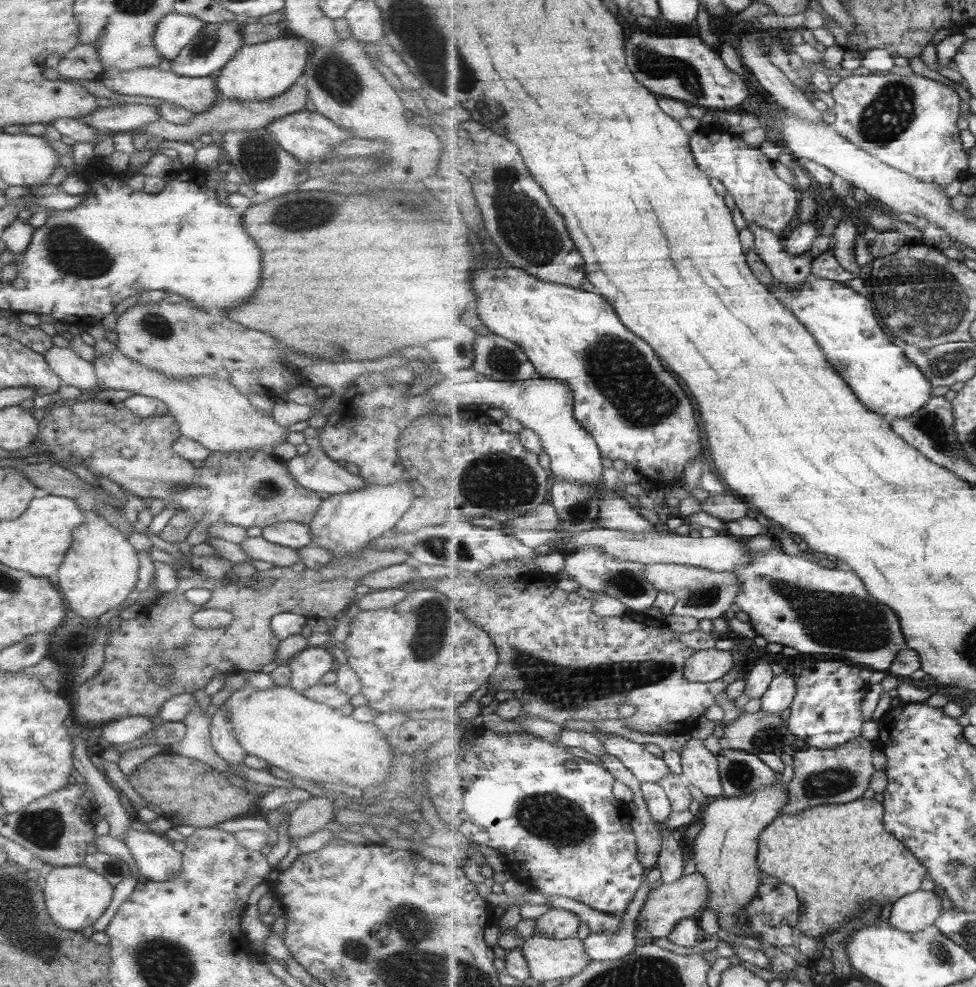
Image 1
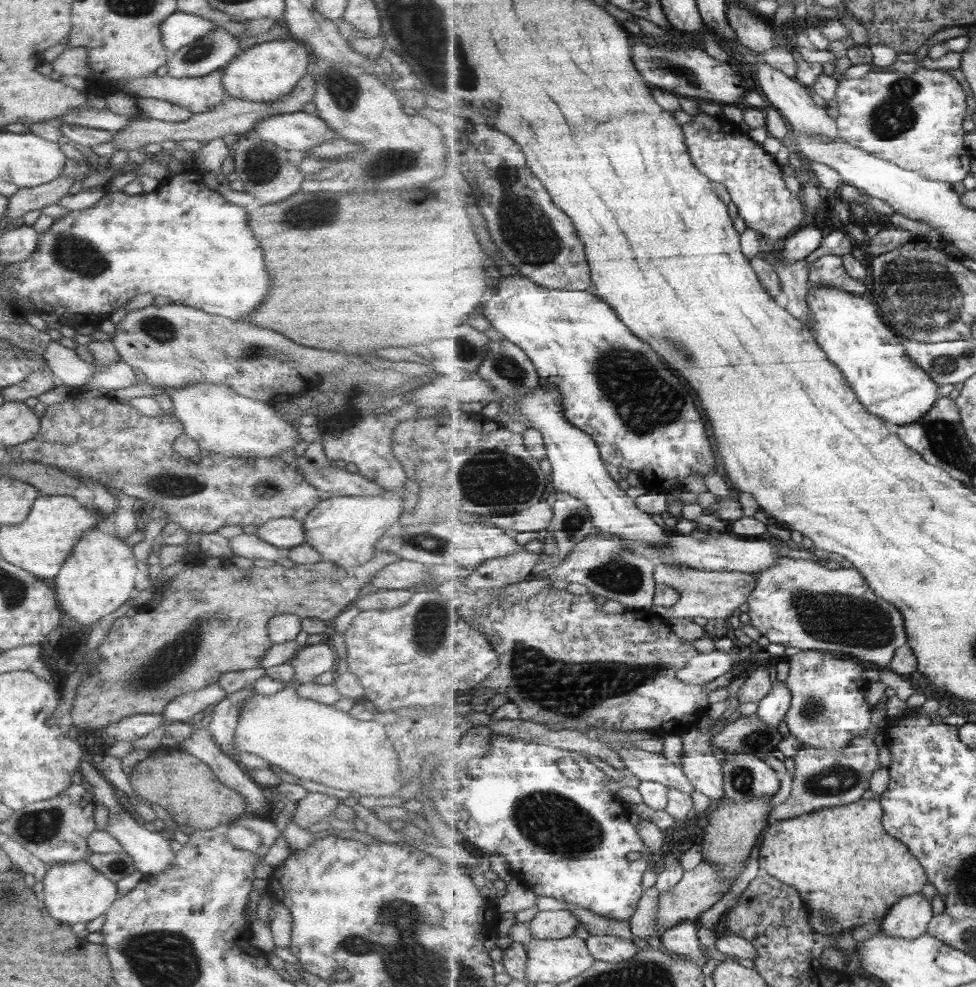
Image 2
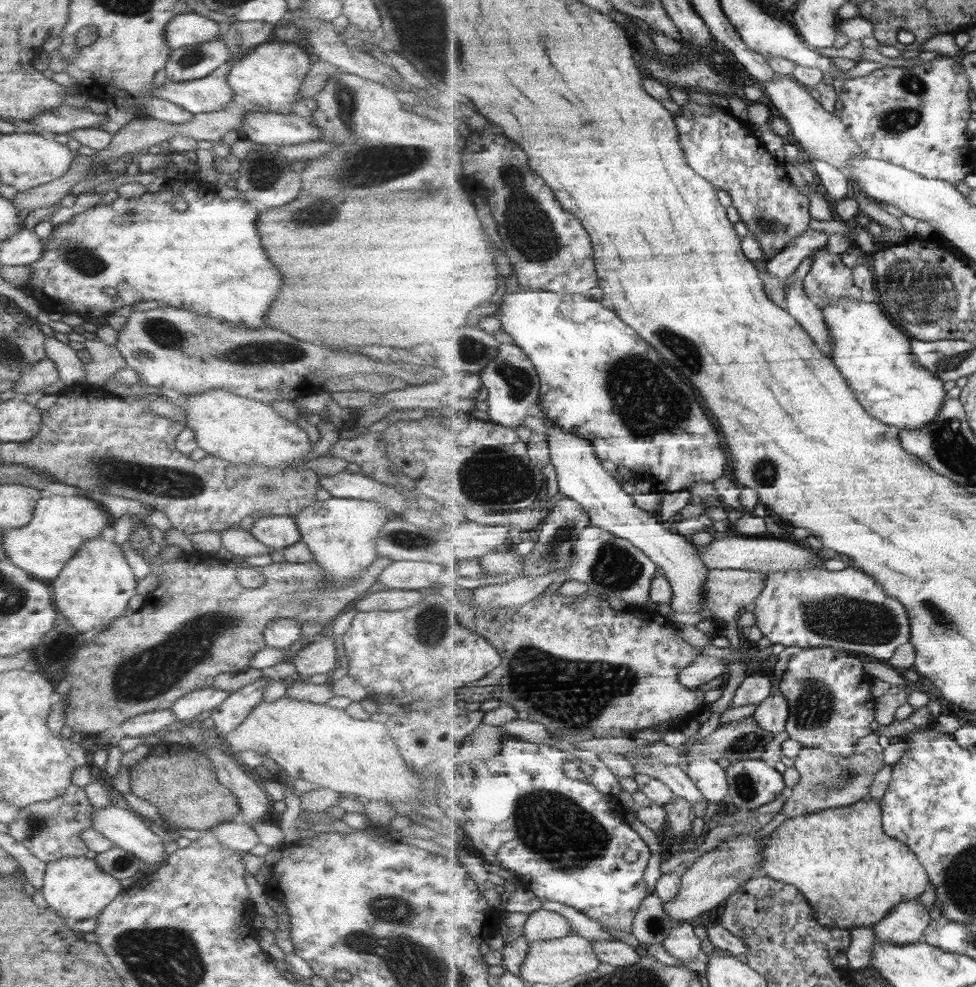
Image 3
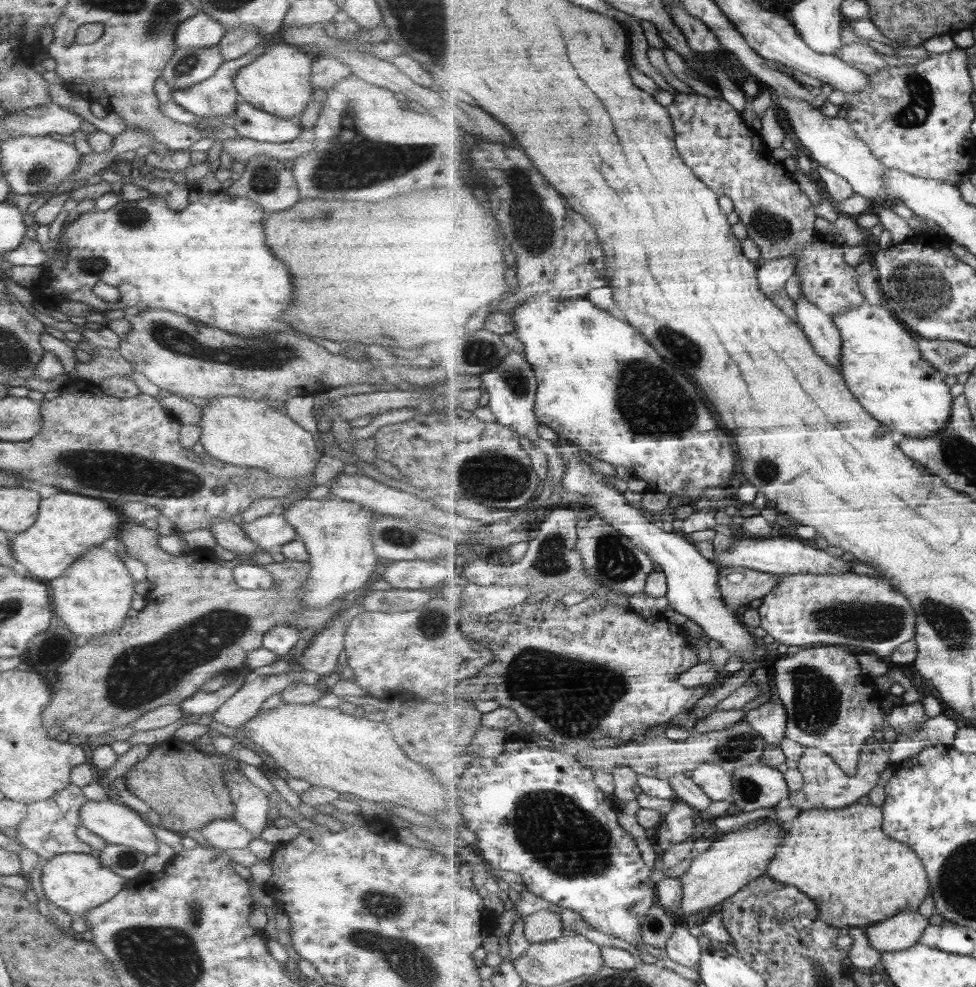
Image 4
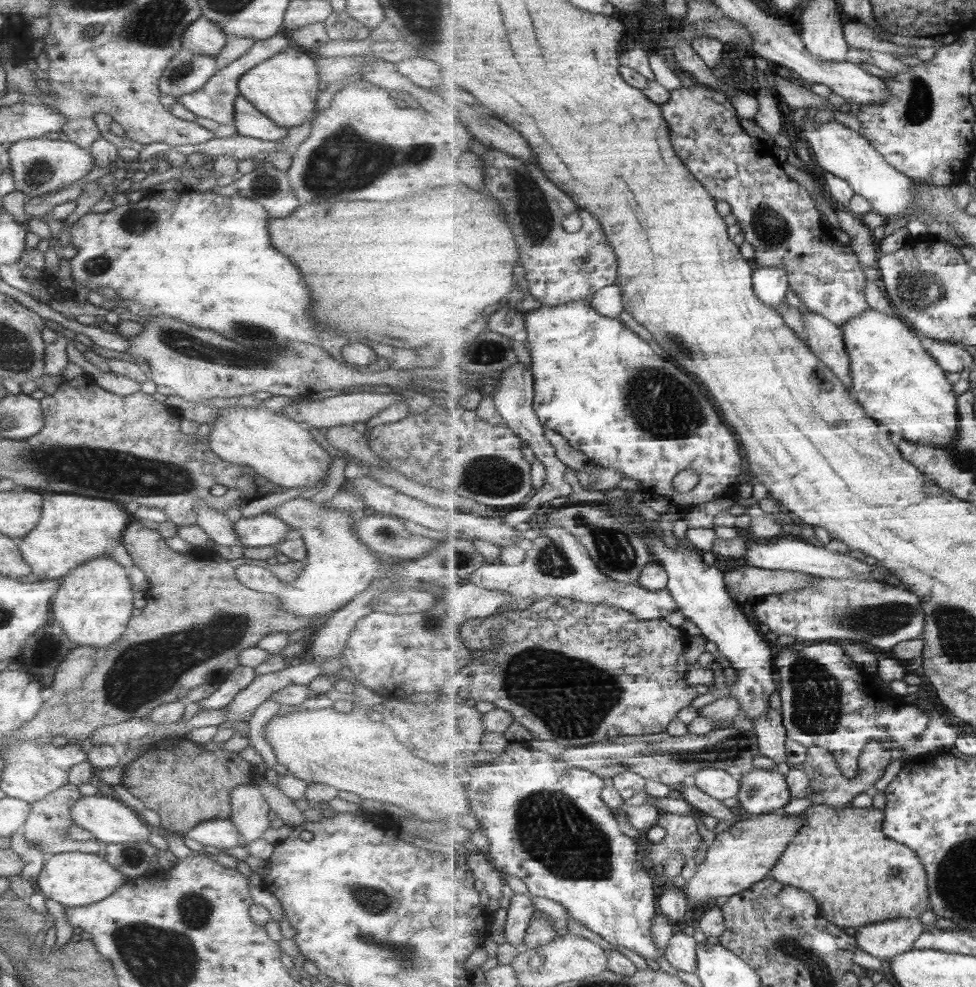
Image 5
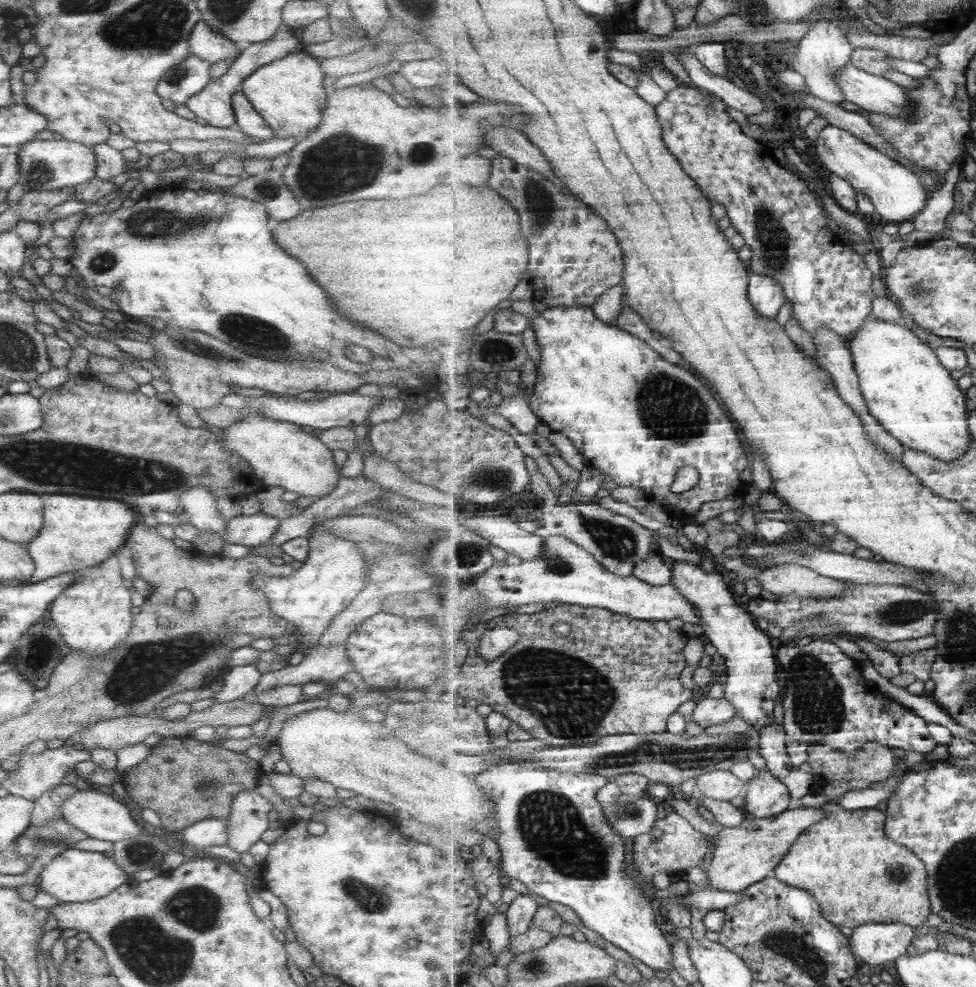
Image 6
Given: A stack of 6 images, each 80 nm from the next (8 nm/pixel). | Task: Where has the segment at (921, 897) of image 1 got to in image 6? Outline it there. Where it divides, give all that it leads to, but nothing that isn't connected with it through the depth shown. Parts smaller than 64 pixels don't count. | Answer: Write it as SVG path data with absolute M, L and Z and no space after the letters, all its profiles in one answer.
M869 924L857 927L850 936L852 950L860 961L861 967L881 966L885 962L894 962L908 954L908 948L915 940L915 926L907 924Z

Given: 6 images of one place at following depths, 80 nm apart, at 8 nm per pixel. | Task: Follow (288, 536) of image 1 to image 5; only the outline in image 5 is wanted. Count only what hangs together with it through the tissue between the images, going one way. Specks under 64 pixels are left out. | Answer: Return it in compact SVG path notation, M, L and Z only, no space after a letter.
M263 513L251 518L239 518L234 522L233 532L240 546L255 548L273 546L282 541L286 538L288 528L275 515Z

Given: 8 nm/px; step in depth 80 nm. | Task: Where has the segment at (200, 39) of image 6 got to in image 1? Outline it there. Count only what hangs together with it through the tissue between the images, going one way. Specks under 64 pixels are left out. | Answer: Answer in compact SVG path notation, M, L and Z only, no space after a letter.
M169 13L163 16L155 25L152 43L161 58L171 60L202 28L204 22L197 17L187 16L181 13Z

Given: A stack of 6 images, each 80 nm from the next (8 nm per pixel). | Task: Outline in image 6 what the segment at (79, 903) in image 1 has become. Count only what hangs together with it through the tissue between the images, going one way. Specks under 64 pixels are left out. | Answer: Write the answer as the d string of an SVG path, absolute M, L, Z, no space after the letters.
M69 847L57 853L41 869L36 886L39 891L43 890L56 898L59 903L80 903L101 898L127 880L129 880L128 874L123 872L111 857L104 856L100 852Z

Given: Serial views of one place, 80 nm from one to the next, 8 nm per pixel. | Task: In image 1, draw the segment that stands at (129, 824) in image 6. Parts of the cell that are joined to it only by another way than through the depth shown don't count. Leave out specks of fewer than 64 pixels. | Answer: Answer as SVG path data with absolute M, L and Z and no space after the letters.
M129 826L125 830L123 843L130 852L136 873L147 881L166 881L178 873L180 867L181 855L173 849L171 842L167 842L165 838L156 836L151 831L145 832L132 830Z

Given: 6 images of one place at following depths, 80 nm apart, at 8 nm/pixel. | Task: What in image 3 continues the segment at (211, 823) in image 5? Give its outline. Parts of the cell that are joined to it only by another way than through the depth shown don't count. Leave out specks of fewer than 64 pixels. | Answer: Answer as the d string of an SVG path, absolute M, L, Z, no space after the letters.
M238 819L221 822L210 830L215 841L219 841L219 845L229 850L247 852L252 846L258 844L258 838L252 828L247 827Z

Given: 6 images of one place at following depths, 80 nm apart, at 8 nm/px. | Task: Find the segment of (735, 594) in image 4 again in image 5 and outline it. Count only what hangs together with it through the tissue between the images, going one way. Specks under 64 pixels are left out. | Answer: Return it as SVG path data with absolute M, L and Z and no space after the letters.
M738 564L734 568L725 568L725 582L730 593L743 593L753 600L760 597L768 597L772 594L783 594L792 590L802 590L810 586L813 575L792 570L769 570Z

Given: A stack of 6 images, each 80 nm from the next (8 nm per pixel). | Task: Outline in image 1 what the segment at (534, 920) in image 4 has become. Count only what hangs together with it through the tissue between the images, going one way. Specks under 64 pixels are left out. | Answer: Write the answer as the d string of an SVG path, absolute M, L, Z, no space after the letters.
M552 907L536 919L535 931L558 939L575 938L579 932L579 924L581 920L577 914Z

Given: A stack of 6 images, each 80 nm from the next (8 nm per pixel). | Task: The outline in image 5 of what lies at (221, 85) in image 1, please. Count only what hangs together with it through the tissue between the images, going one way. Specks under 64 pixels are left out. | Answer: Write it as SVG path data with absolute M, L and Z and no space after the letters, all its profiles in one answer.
M288 45L281 52L250 68L237 81L238 95L248 100L261 114L279 128L293 128L311 120L318 101L318 76L314 60L295 46Z

